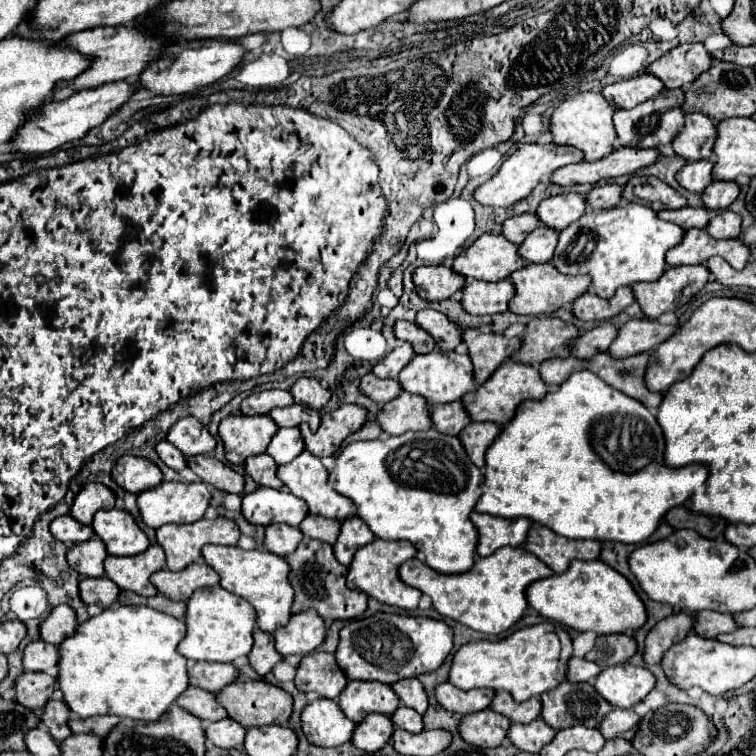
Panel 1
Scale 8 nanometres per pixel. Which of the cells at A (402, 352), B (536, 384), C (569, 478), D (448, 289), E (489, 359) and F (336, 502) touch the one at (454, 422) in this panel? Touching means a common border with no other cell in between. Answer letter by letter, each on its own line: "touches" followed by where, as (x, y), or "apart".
A: apart
B: touches (466, 410)
C: apart
D: apart
E: apart
F: apart

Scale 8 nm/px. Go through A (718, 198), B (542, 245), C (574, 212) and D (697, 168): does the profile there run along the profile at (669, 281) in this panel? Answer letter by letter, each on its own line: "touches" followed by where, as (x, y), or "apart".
A: apart
B: apart
C: apart
D: apart

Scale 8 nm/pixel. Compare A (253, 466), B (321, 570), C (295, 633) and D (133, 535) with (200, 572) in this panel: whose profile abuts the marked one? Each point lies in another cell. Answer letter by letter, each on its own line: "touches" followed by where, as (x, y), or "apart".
A: apart
B: apart
C: apart
D: apart

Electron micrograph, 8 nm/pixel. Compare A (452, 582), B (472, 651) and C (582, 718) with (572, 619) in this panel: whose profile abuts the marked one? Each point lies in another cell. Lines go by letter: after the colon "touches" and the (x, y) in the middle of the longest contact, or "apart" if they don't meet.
A: touches (529, 584)
B: touches (558, 623)
C: apart

